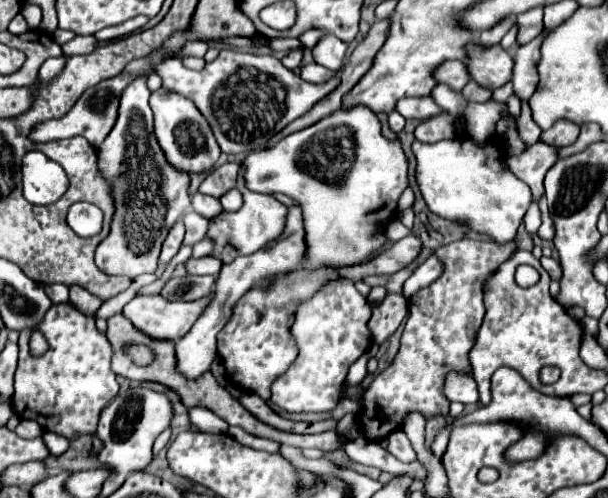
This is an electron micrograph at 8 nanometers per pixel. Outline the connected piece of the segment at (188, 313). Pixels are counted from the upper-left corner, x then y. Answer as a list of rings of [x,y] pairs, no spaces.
[[[159,293],[137,295],[123,307],[123,315],[143,333],[157,339],[181,339],[199,319],[211,297],[183,303],[167,301]]]

